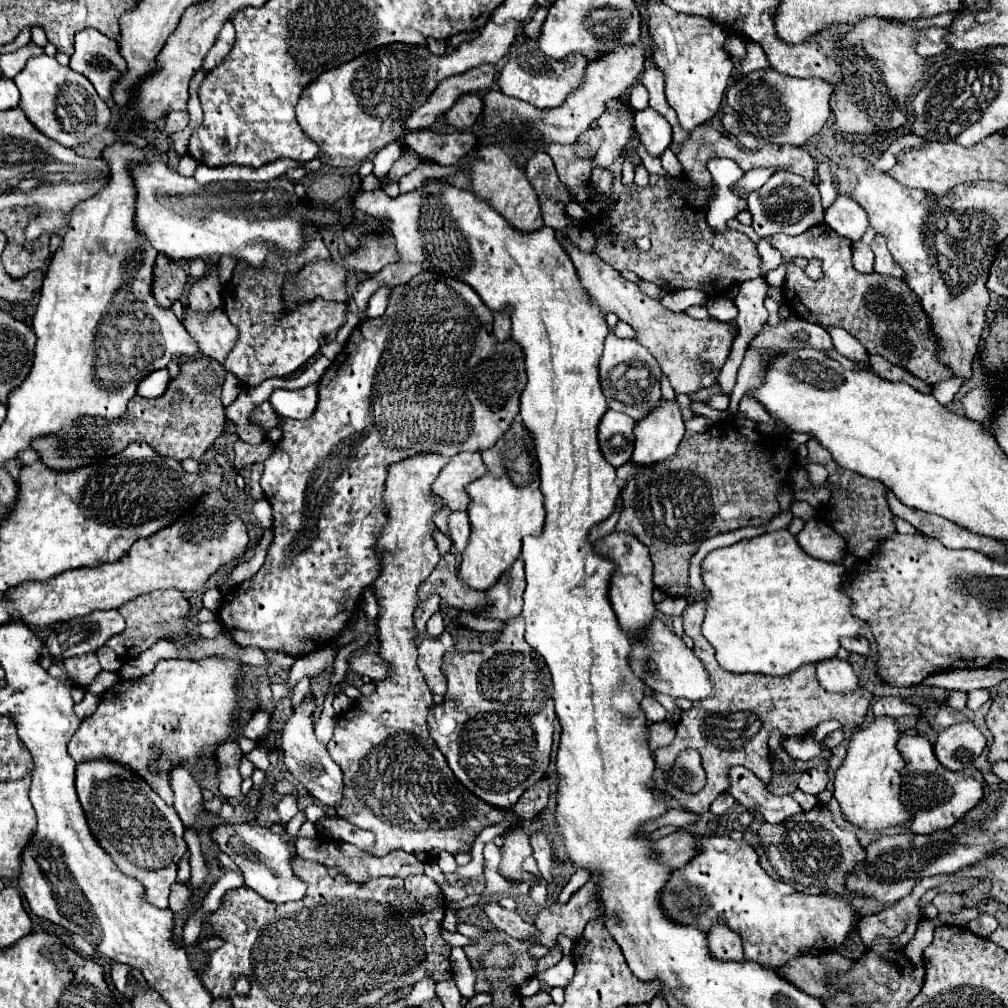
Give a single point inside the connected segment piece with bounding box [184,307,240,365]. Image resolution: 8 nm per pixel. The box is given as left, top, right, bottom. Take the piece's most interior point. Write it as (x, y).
(216, 335)

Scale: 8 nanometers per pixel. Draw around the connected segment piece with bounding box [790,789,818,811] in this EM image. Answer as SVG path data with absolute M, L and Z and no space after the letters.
M796 789L790 796L793 797L802 807L803 811L809 811L812 807L818 804L815 796L810 794L805 794L800 789Z

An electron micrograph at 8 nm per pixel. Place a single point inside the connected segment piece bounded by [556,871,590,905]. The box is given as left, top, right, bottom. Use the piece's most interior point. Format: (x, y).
(579, 878)

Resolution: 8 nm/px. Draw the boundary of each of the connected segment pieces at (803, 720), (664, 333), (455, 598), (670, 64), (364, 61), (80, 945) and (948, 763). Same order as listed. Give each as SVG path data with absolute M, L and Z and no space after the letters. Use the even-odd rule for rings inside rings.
M704 601L688 603L682 613L684 633L692 637L694 653L700 661L704 661L716 691L712 697L702 699L700 703L694 703L690 711L684 711L680 721L676 723L676 739L668 747L654 751L656 763L666 773L672 771L672 765L680 751L688 747L694 747L700 751L702 765L708 777L708 783L702 791L684 793L682 789L676 787L670 775L666 777L668 795L672 795L684 809L692 813L706 813L712 801L730 787L728 773L734 765L748 767L764 783L770 781L768 739L772 729L778 729L782 737L802 737L826 719L838 719L842 725L858 727L862 725L872 699L872 695L866 689L852 691L852 695L836 695L836 693L824 691L816 679L816 665L804 665L788 677L764 677L764 675L752 675L752 673L732 673L722 669L716 663L714 647L702 635L704 613L706 613Z
M556 233L560 243L566 247L572 263L576 265L578 277L582 281L582 287L596 299L596 303L608 313L616 313L622 321L634 327L636 341L642 343L660 363L662 373L670 379L672 389L676 393L694 393L704 387L716 385L714 375L704 375L696 363L700 359L708 359L708 363L716 363L716 367L722 367L726 357L730 355L732 343L736 339L738 327L734 323L724 323L718 319L692 319L686 313L674 313L660 305L660 301L650 299L644 295L636 283L626 281L616 269L612 269L606 261L598 259L598 255L582 253L578 247L570 245L562 233Z
M452 553L444 555L430 577L418 587L418 601L426 601L432 595L440 597L440 605L464 611L482 611L488 605L488 597L484 597L484 593L472 591L460 583L456 575L456 557Z
M660 1L648 3L648 25L654 41L652 57L666 81L666 101L678 113L684 131L692 133L698 125L710 121L722 107L722 97L732 73L732 61L722 49L728 33L706 17L672 11Z
M512 19L502 25L488 21L480 35L462 43L450 55L434 55L424 45L392 43L322 73L310 83L296 105L296 117L302 131L320 145L320 159L334 167L354 167L370 159L378 149L402 135L404 119L424 105L424 99L440 81L460 75L482 63L498 63L514 43L522 23Z
M66 931L66 935L70 935L70 937L74 939L76 951L78 951L80 955L84 955L84 957L96 957L96 955L100 955L100 953L96 953L96 951L90 947L90 943L86 943L80 935L74 935L74 933L70 933L70 931Z
M956 723L938 733L934 753L946 769L962 771L974 763L984 747L986 737L974 727L974 723Z

